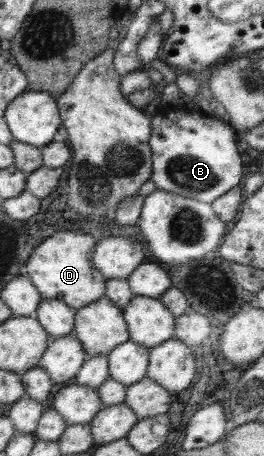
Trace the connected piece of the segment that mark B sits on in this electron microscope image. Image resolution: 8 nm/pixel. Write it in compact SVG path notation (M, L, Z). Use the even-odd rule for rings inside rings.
M176 104L162 108L150 117L151 181L156 188L210 204L228 192L241 177L241 145L236 143L235 129L224 118L212 118L195 108L185 109Z

